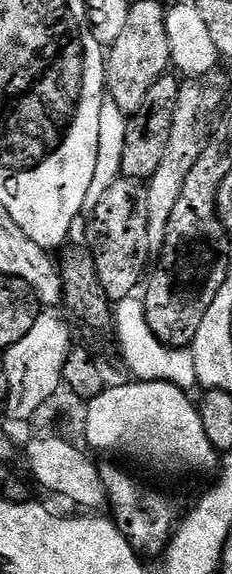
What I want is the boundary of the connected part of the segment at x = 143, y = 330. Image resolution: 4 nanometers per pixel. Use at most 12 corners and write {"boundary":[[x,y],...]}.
{"boundary":[[139,295],[115,305],[135,379],[197,387],[193,354],[154,336]]}

